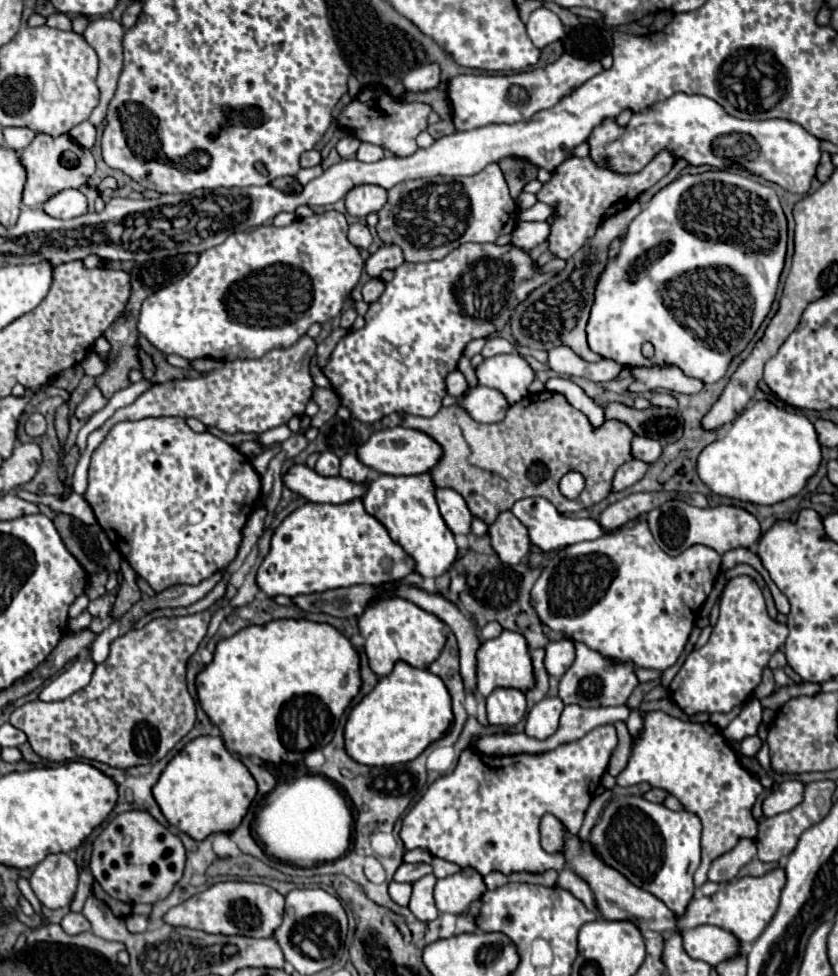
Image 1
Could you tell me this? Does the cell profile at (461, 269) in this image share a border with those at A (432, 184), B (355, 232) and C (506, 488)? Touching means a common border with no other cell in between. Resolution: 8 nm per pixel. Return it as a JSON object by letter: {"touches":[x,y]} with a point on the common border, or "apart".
{"A":{"touches":[448,252]},"B":"apart","C":{"touches":[410,414]}}

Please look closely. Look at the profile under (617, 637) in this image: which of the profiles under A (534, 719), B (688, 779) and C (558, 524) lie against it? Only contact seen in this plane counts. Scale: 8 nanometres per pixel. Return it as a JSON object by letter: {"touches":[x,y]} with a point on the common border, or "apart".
{"A":"apart","B":"apart","C":{"touches":[579,542]}}

